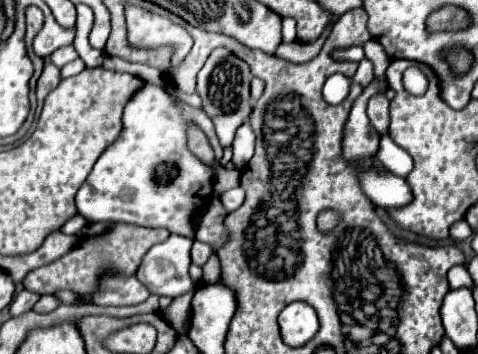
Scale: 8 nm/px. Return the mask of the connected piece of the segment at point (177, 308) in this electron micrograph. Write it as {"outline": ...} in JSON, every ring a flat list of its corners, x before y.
{"outline":[[186,293,186,297,176,297,166,309,160,309,162,317,176,329,178,335,186,335,186,325,190,319,190,301,192,301,192,293]]}

